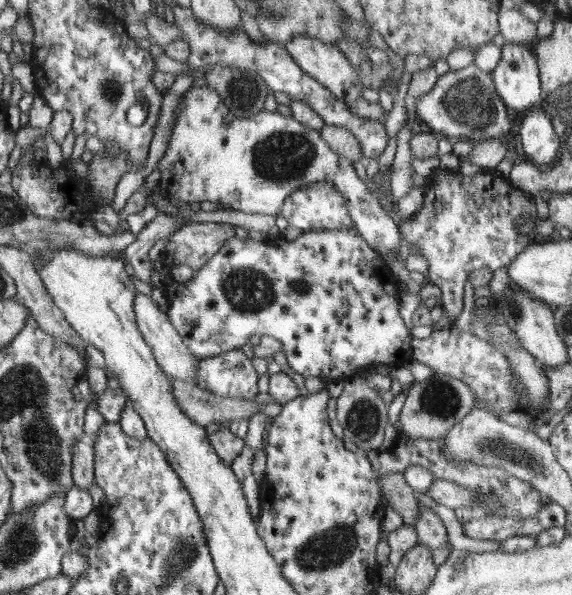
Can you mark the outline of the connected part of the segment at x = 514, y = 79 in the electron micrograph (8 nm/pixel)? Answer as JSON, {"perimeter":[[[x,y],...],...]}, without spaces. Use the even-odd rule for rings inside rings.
{"perimeter":[[[507,42],[501,50],[501,60],[491,74],[496,93],[512,110],[529,110],[545,101],[540,84],[540,71],[533,46],[529,43]]]}

